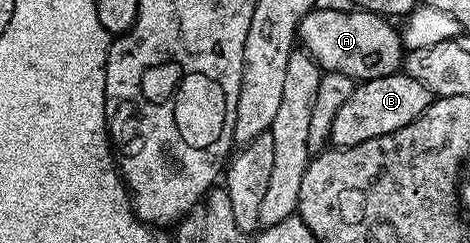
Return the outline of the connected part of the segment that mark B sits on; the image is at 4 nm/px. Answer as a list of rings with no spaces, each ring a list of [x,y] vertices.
[[[405,74],[361,81],[355,87],[352,98],[348,98],[348,102],[344,102],[340,110],[336,110],[330,144],[335,148],[360,146],[360,142],[368,142],[368,138],[392,134],[418,118],[428,108],[431,99],[432,93],[428,86],[424,86],[424,82],[416,82],[416,78]]]

